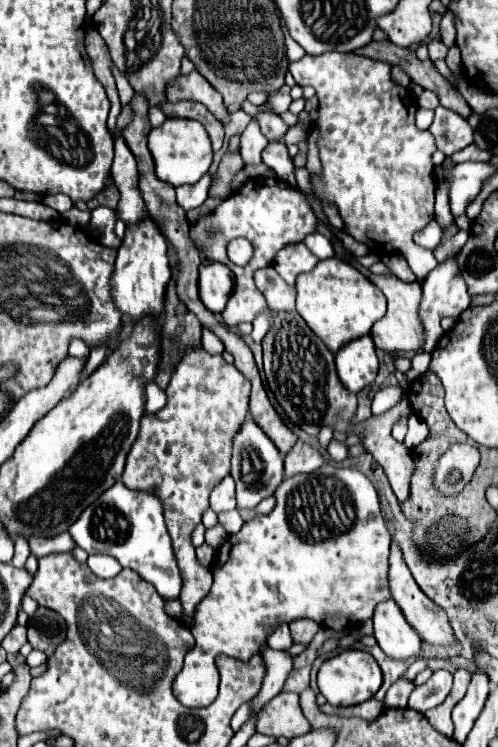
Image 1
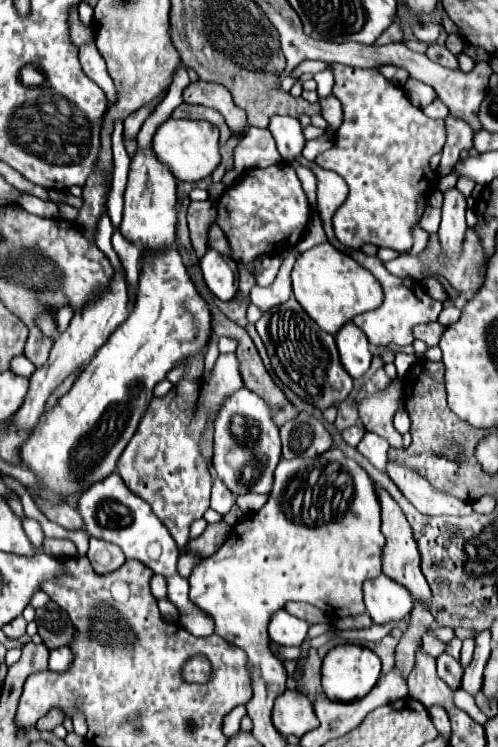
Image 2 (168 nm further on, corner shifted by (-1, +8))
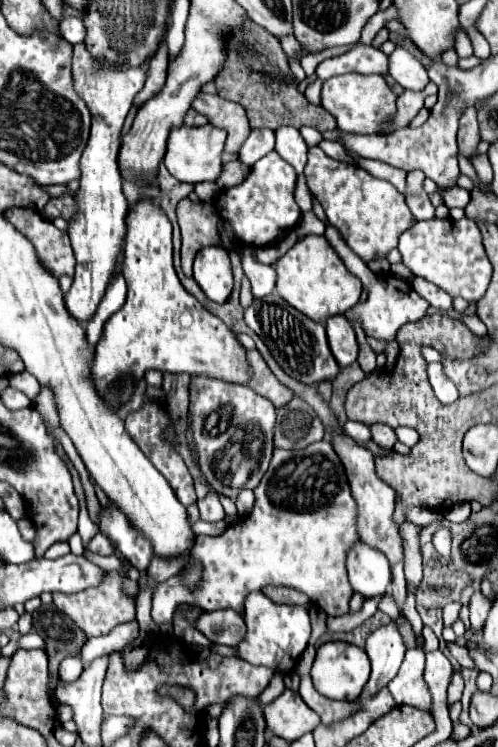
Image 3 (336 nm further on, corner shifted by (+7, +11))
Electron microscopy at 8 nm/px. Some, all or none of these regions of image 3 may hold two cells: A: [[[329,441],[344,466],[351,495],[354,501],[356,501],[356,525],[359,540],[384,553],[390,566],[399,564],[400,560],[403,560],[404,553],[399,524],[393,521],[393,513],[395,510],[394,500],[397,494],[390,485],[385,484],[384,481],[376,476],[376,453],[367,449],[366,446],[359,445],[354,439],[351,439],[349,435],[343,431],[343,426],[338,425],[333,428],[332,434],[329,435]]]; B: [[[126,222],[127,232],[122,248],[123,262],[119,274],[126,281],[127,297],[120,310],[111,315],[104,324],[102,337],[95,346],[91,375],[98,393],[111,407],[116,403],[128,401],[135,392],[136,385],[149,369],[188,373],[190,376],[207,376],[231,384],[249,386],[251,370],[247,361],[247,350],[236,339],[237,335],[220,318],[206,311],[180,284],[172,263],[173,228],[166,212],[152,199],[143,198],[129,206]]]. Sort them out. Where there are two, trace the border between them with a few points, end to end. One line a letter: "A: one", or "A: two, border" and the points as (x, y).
A: one
B: one

